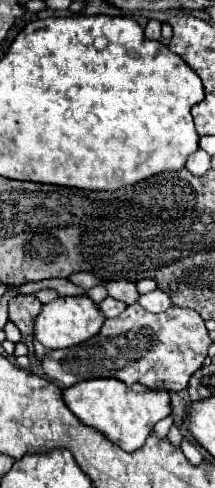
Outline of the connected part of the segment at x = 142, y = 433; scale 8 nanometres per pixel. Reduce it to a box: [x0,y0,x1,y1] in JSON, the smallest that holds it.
[63,378,171,452]

